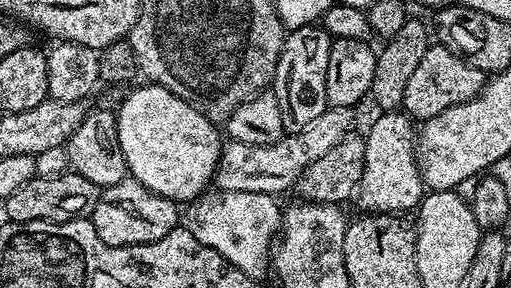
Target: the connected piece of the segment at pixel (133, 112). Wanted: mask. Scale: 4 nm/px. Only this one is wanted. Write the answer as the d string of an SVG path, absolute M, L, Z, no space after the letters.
M144 83L141 89L136 89L124 102L120 109L115 110L118 143L122 155L128 164L131 180L142 183L150 191L162 195L177 203L187 203L196 200L213 184L216 176L216 164L220 162L222 148L222 133L217 126L202 111L195 109L189 101L184 101L178 95L166 91L166 87Z

